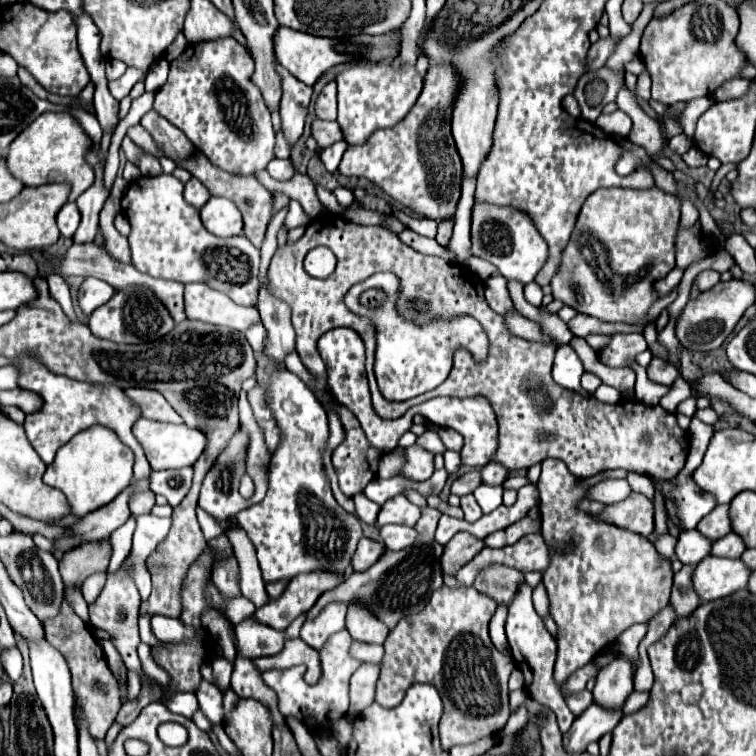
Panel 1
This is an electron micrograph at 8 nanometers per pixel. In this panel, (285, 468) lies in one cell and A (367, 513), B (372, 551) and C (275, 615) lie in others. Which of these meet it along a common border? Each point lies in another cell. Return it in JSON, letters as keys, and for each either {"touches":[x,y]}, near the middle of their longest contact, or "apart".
{"A":{"touches":[359,519]},"B":{"touches":[353,554]},"C":{"touches":[319,569]}}

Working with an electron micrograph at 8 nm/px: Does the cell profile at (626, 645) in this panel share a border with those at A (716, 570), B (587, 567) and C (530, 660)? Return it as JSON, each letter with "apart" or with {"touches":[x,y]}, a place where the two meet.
{"A":"apart","B":{"touches":[629,627]},"C":"apart"}

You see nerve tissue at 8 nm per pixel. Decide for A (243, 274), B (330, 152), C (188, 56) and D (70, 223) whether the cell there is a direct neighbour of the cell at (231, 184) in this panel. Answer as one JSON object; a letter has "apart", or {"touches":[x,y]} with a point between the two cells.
{"A":{"touches":[251,241]},"B":"apart","C":{"touches":[220,167]},"D":"apart"}

